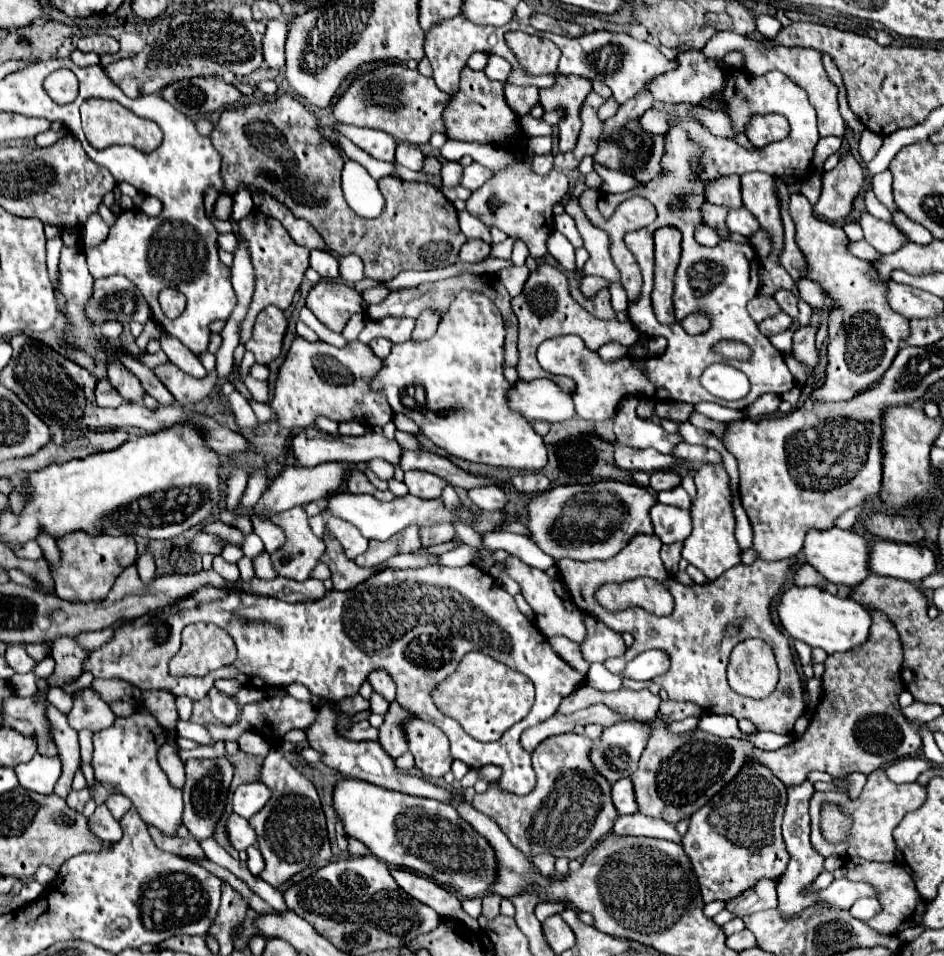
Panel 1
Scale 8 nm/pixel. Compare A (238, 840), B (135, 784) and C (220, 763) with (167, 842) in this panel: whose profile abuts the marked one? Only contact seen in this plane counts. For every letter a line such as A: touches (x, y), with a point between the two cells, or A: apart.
A: apart
B: touches (164, 832)
C: touches (190, 834)

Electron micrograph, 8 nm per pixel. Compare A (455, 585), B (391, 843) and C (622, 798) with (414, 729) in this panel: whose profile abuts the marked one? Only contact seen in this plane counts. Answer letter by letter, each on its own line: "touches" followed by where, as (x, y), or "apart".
A: touches (441, 730)
B: apart
C: apart

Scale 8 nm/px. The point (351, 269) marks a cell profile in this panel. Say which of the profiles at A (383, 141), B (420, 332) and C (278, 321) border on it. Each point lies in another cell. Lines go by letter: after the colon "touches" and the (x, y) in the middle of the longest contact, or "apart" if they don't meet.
A: apart
B: apart
C: apart

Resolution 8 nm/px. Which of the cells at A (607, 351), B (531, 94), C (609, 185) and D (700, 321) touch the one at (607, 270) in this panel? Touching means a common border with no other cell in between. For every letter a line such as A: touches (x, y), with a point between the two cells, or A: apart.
A: apart
B: apart
C: apart
D: apart

